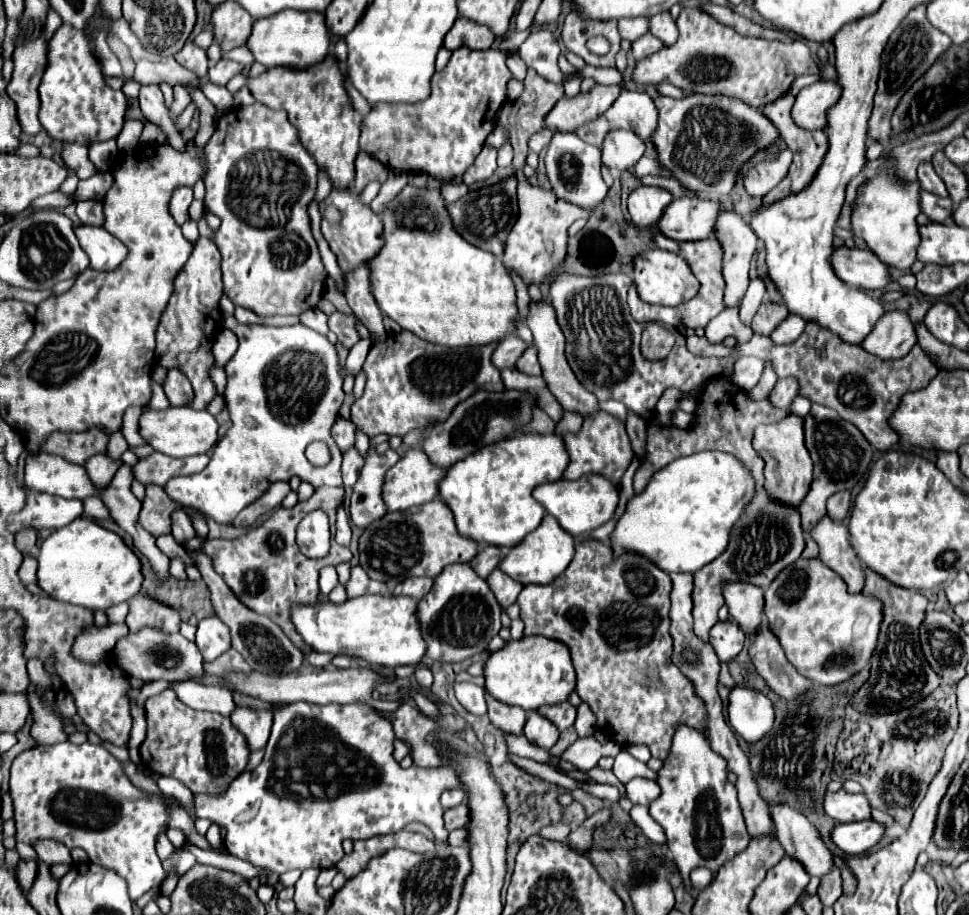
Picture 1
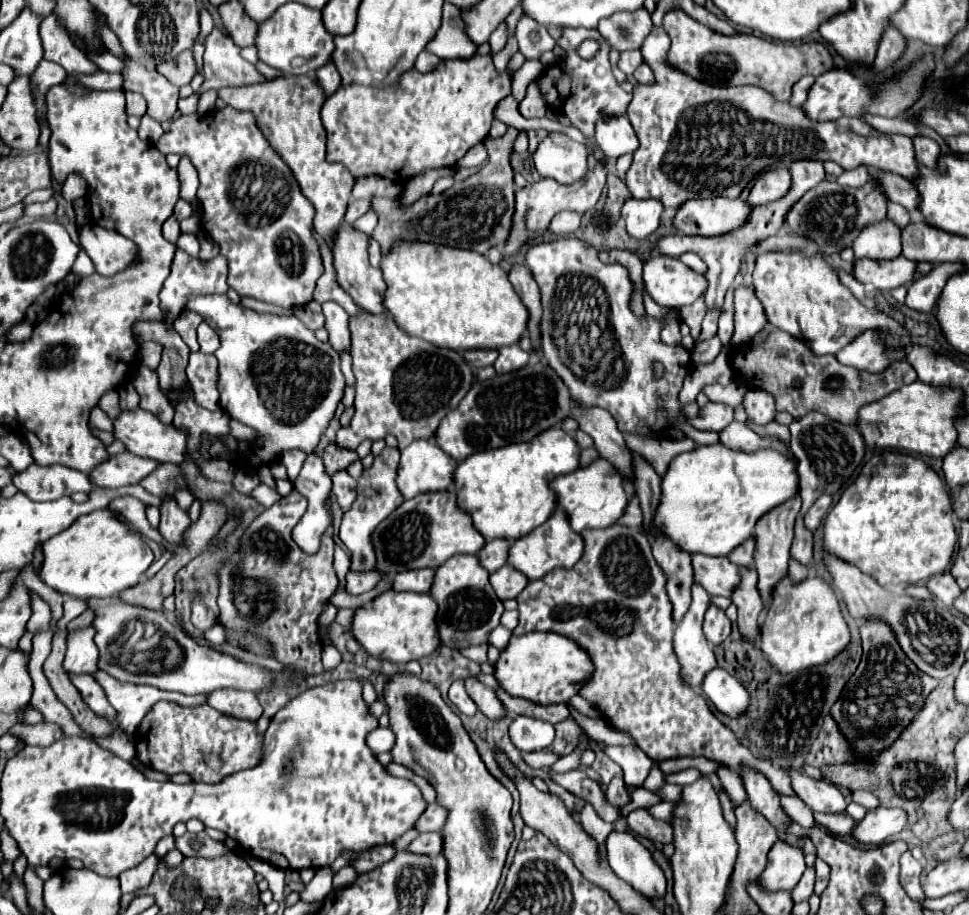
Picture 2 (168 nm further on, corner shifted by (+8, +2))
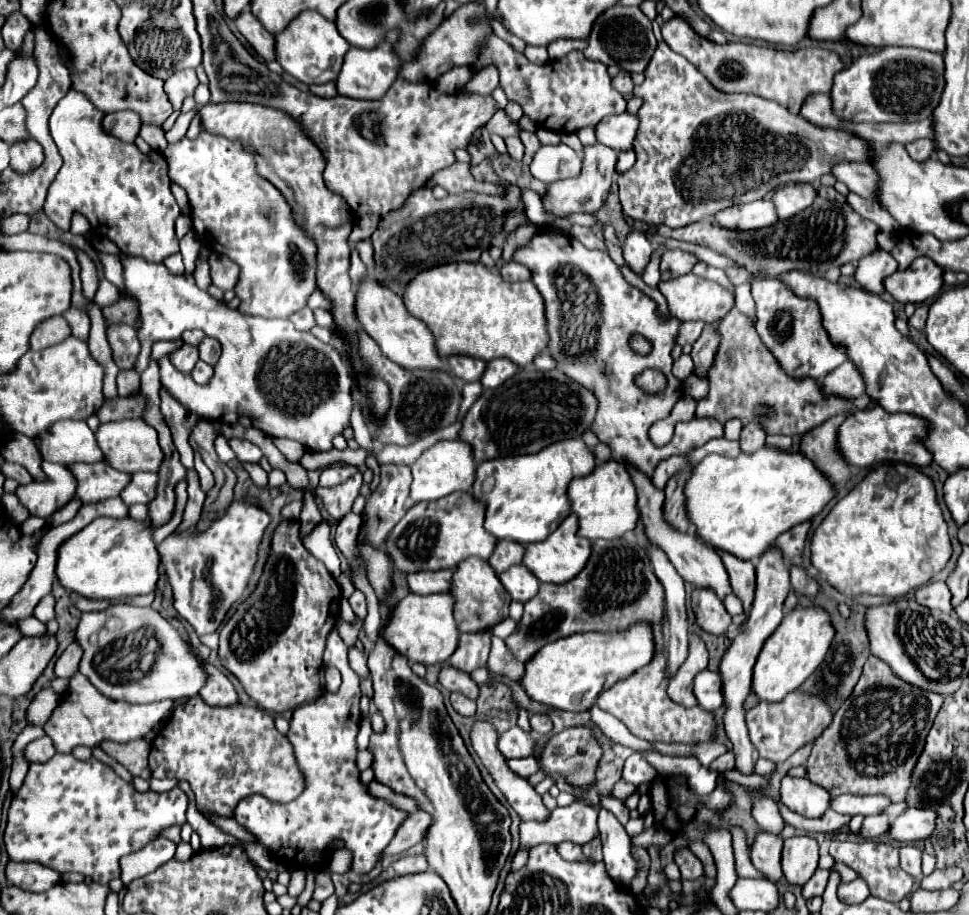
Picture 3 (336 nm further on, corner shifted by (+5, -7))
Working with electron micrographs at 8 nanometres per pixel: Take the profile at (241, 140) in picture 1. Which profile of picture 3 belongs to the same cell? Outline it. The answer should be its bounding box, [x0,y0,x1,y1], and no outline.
[163,132,317,318]

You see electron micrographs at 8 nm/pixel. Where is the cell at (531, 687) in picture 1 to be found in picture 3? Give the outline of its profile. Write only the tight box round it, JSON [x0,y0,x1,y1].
[523,624,655,710]

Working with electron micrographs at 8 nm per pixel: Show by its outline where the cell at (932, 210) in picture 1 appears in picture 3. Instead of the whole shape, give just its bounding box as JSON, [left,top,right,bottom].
[831,162,879,198]

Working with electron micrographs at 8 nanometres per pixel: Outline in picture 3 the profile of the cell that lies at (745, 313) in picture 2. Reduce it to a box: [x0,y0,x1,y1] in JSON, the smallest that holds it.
[735,284,755,322]

